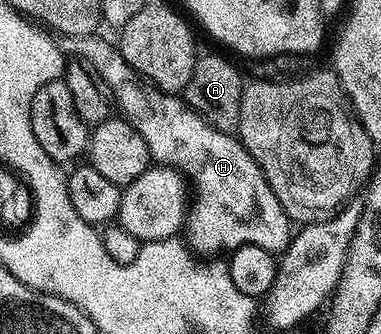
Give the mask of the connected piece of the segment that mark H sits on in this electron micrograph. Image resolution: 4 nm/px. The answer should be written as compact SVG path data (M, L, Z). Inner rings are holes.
M61 37L58 45L65 55L79 56L83 61L94 64L94 68L98 68L106 84L110 84L110 92L114 92L116 110L140 133L142 140L146 140L153 163L170 166L190 178L192 174L200 192L201 206L197 210L195 207L186 224L186 234L192 237L191 245L198 246L202 250L216 250L212 252L222 252L220 251L222 249L231 252L240 246L257 246L273 252L287 251L288 243L291 242L294 233L293 223L285 214L282 204L278 204L278 196L274 196L262 168L254 160L254 156L246 152L239 137L215 130L200 114L187 106L183 97L165 94L163 90L158 90L149 84L134 68L130 68L130 64L126 64L126 60L113 43L111 46L106 39L100 37Z

